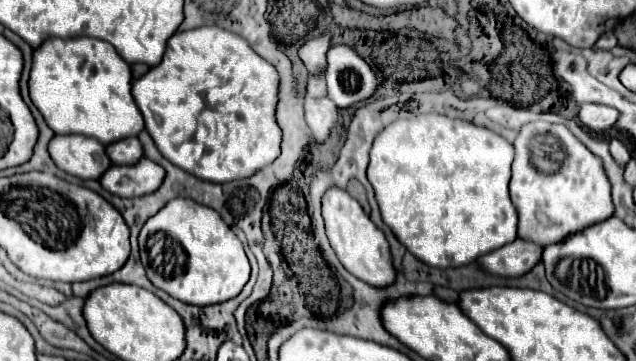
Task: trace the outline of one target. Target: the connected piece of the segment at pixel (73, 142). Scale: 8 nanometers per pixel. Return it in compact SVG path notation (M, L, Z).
M54 135L48 151L62 171L78 179L98 181L112 167L104 145L84 135Z

